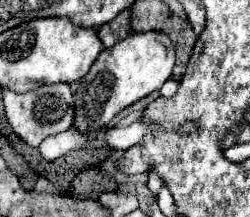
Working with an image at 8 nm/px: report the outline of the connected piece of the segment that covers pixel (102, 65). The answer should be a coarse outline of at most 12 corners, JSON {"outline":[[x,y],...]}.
{"outline":[[160,31],[104,49],[74,93],[74,127],[98,131],[174,69]]}

